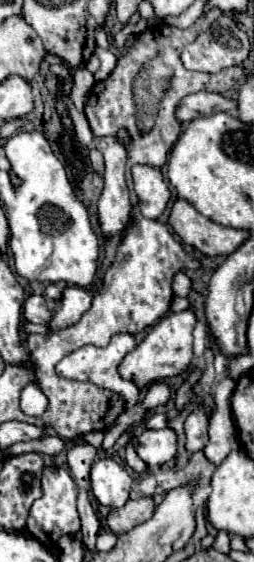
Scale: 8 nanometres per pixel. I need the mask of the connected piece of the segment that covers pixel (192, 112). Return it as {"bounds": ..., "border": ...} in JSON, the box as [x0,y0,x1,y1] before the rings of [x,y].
{"bounds":[177,92,237,124],"border":[[[195,92],[185,96],[179,106],[177,106],[177,120],[181,124],[187,124],[195,118],[205,118],[205,116],[213,116],[217,112],[229,112],[235,114],[237,110],[237,102],[231,98],[225,98],[221,94],[213,94],[213,92]]]}

